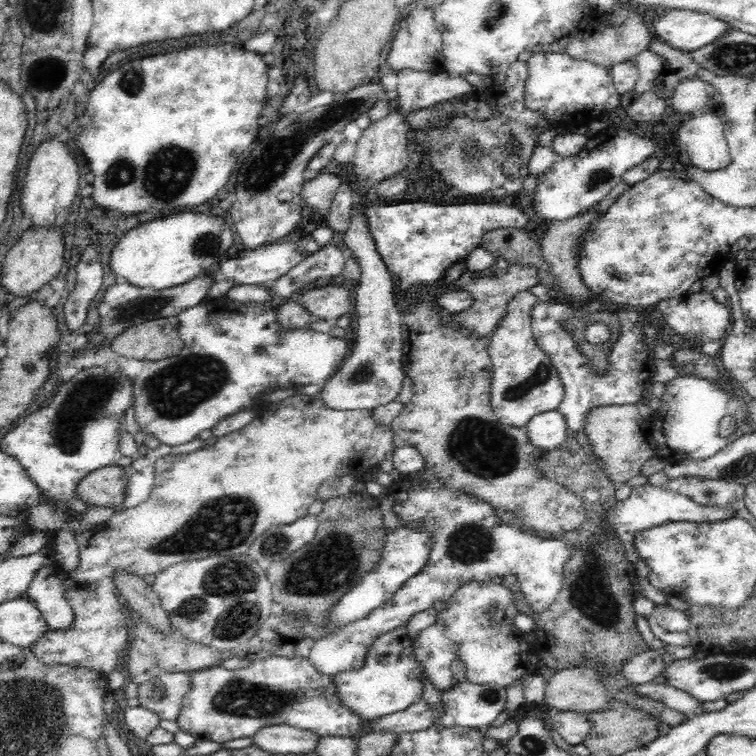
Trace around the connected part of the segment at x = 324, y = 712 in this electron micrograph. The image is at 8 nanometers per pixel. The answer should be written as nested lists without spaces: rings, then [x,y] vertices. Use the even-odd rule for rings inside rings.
[[[268,655],[250,660],[246,668],[229,670],[221,665],[190,673],[192,688],[175,722],[179,730],[210,742],[253,737],[270,725],[288,725],[321,737],[362,736],[372,720],[342,703],[336,681],[312,664],[309,657]]]

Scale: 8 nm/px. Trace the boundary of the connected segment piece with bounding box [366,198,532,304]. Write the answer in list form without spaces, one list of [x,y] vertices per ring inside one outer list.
[[[378,198],[368,202],[368,221],[370,233],[376,241],[378,253],[382,255],[388,269],[396,276],[396,294],[399,301],[406,303],[408,289],[417,282],[436,282],[442,280],[445,270],[458,261],[466,260],[468,254],[480,247],[482,240],[492,230],[512,228],[524,230],[530,224],[530,212],[526,210],[526,200],[516,204],[428,204],[428,202],[406,202],[391,204],[379,202]]]

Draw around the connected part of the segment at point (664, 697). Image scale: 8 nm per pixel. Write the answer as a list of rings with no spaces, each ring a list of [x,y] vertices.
[[[647,682],[628,686],[628,691],[638,691],[642,695],[648,695],[652,699],[660,699],[671,709],[677,710],[687,717],[696,716],[704,712],[702,701],[694,695],[680,690],[680,687],[674,687],[668,683],[656,684],[656,682]]]

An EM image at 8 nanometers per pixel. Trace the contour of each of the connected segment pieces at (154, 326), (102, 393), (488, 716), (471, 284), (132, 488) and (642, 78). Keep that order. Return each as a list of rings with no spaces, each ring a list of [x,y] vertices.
[[[168,315],[129,326],[111,343],[111,350],[126,359],[139,361],[158,361],[178,356],[185,345],[178,334],[177,322],[177,315]]]
[[[108,361],[103,367],[94,366],[76,373],[73,380],[60,384],[58,392],[54,395],[54,402],[46,408],[36,407],[34,412],[28,414],[26,420],[22,420],[22,424],[18,424],[2,438],[2,450],[20,459],[20,465],[28,471],[37,488],[58,502],[68,504],[76,500],[79,485],[88,474],[114,465],[114,456],[119,443],[121,425],[119,420],[133,406],[132,382],[119,367],[117,362]]]
[[[454,657],[451,662],[452,673],[458,679],[458,684],[452,690],[441,693],[442,703],[444,703],[445,714],[450,714],[455,718],[456,724],[468,728],[484,729],[492,725],[492,722],[502,714],[507,703],[507,687],[496,684],[478,685],[469,684],[464,677],[465,664],[462,657]]]
[[[516,263],[511,264],[507,273],[500,276],[480,277],[476,272],[466,270],[454,284],[458,288],[472,293],[474,297],[474,306],[470,310],[464,310],[460,313],[449,314],[449,318],[458,325],[466,325],[470,329],[476,331],[479,338],[489,339],[490,334],[499,325],[500,318],[506,314],[507,302],[519,291],[530,289],[538,284],[538,268],[532,263]]]
[[[194,438],[186,444],[170,446],[160,443],[156,448],[148,448],[146,454],[138,455],[132,459],[130,466],[125,466],[127,477],[126,498],[124,508],[134,508],[149,499],[156,480],[154,479],[153,462],[165,454],[191,453],[202,448],[206,442],[202,438]]]
[[[646,48],[635,56],[634,62],[637,63],[639,70],[638,82],[634,92],[642,94],[653,88],[664,78],[668,78],[670,67],[667,60],[656,53],[652,48]]]

